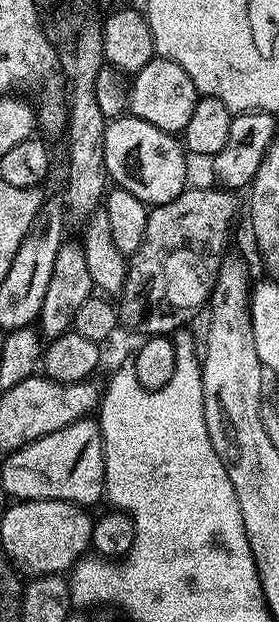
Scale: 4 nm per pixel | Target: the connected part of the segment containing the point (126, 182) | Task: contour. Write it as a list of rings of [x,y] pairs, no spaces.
[[[136,116],[114,117],[104,132],[104,166],[108,177],[118,187],[129,190],[142,204],[164,204],[180,196],[189,184],[187,160],[189,156],[184,145],[172,133],[157,130],[157,126]]]

